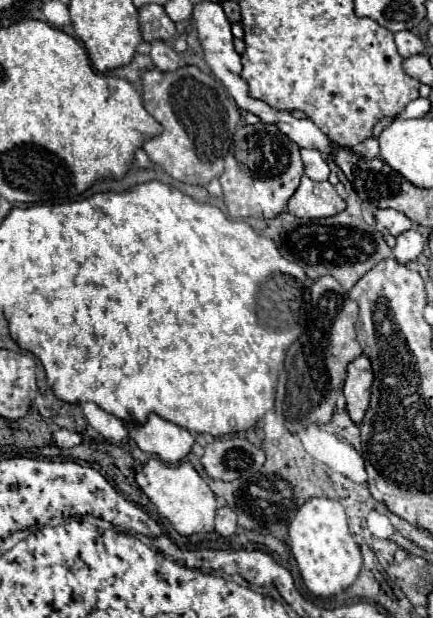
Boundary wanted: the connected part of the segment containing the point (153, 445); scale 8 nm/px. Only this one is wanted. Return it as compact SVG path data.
M151 413L143 425L125 423L125 427L141 451L151 453L165 463L179 463L195 443L187 429L161 419L157 413Z

